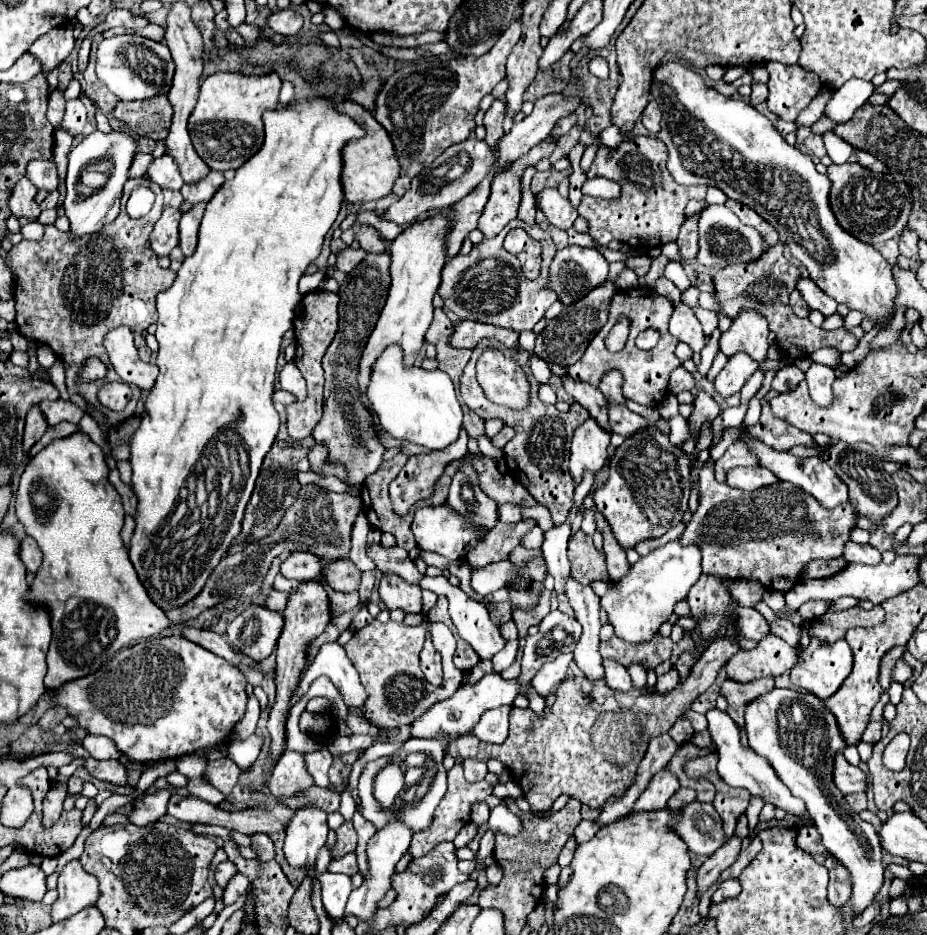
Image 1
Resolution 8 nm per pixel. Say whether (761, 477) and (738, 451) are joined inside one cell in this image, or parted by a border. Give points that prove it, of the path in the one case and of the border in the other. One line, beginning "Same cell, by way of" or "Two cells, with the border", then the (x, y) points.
Two cells, with the border (726, 483), (726, 472), (728, 472), (729, 469), (737, 468), (740, 466), (746, 468), (746, 466), (757, 465)

